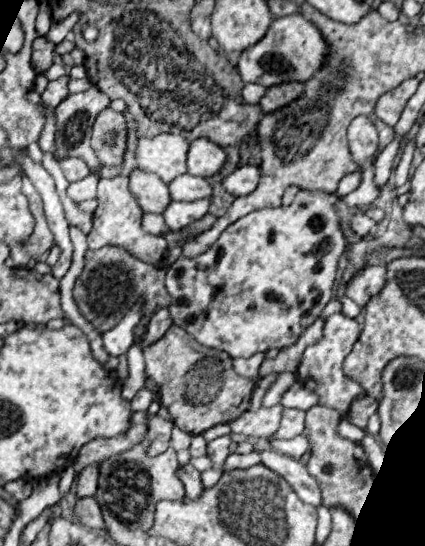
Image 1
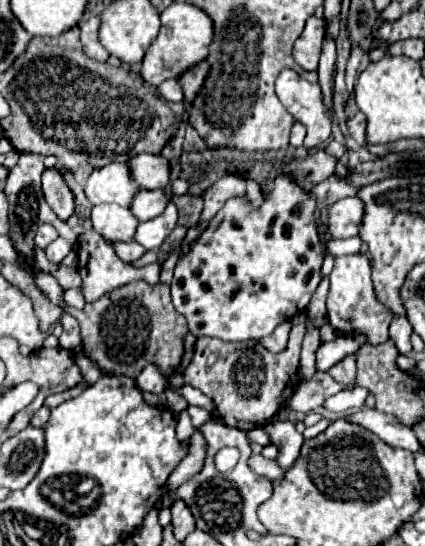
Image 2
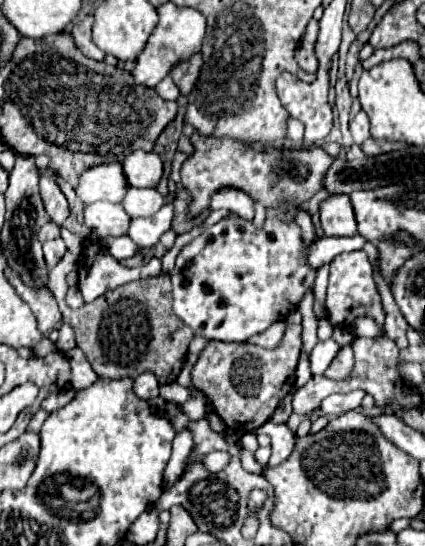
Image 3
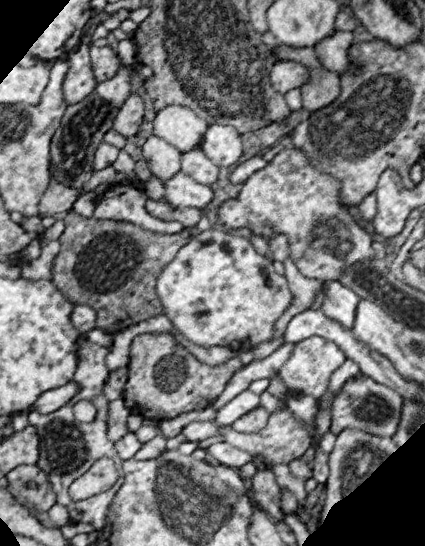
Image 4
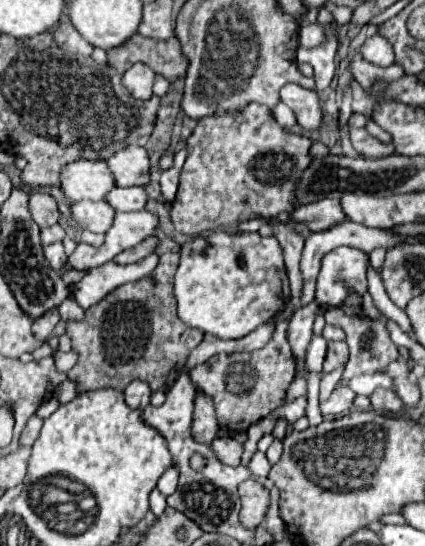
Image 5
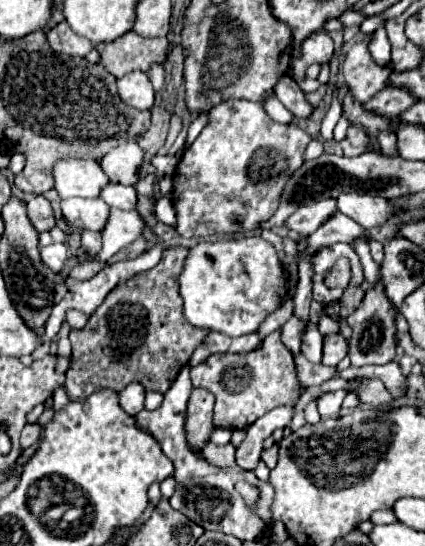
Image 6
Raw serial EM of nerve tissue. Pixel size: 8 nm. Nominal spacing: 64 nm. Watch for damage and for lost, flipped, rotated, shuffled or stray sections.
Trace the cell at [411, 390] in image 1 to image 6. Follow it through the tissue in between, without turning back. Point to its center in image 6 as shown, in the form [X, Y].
[407, 267]

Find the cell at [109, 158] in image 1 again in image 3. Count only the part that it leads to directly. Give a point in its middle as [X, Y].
[58, 208]

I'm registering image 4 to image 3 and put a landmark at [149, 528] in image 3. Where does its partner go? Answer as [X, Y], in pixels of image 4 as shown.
[0, 428]

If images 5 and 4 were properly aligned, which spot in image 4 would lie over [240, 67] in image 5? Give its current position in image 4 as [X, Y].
[365, 132]

